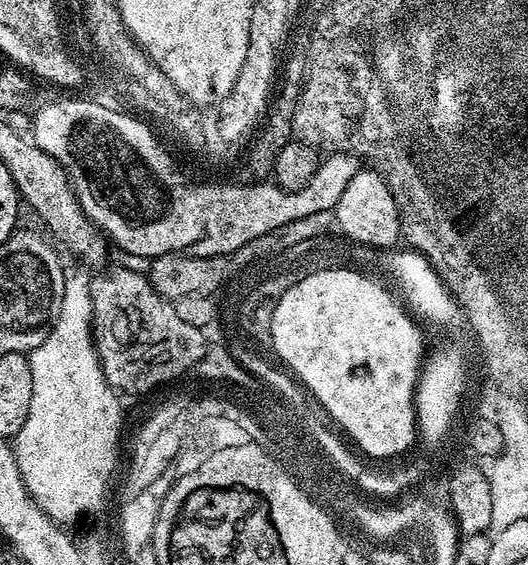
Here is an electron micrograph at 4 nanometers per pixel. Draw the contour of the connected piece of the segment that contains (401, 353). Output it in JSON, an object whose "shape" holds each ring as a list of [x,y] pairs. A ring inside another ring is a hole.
{"shape":[[[334,266],[331,270],[321,270],[317,274],[309,274],[305,278],[297,280],[296,284],[289,286],[287,290],[279,296],[272,314],[272,324],[269,331],[271,344],[275,347],[275,352],[288,364],[290,375],[297,378],[298,383],[317,403],[327,412],[330,419],[340,424],[349,435],[355,439],[354,447],[364,456],[399,456],[402,457],[407,447],[417,440],[416,414],[415,414],[415,389],[419,381],[420,368],[423,367],[425,359],[425,349],[423,350],[423,336],[419,333],[419,328],[407,317],[408,309],[402,303],[398,304],[381,285],[375,280],[370,280],[367,276],[362,276],[351,266]]]}

